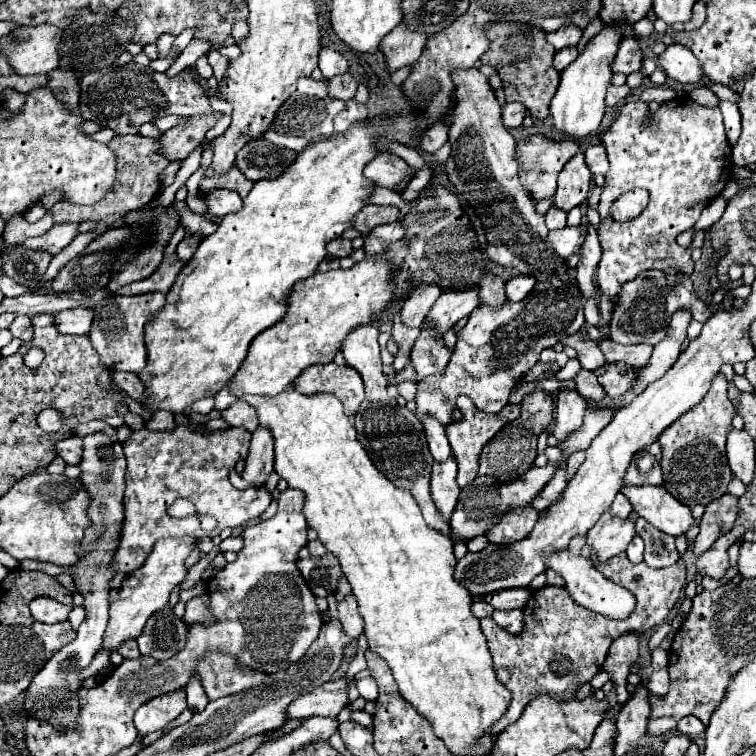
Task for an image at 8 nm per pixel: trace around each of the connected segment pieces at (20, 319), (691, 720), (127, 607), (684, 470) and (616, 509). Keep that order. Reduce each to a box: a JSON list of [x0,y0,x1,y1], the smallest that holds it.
[[10,316,32,340],[676,716,706,738],[104,534,196,650],[658,374,734,508],[610,492,632,518]]

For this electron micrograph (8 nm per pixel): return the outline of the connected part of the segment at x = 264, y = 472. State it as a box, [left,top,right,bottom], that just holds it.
[242,428,274,488]

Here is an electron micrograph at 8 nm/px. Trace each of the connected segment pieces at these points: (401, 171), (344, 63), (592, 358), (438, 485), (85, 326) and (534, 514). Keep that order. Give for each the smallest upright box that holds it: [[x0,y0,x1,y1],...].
[[366,154,410,190],[320,48,348,80],[562,334,606,370],[430,458,460,520],[54,308,94,336],[486,504,538,544]]

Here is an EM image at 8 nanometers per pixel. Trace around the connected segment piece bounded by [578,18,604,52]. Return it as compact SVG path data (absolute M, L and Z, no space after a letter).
M594 18L594 20L588 24L588 28L584 30L584 36L582 36L580 44L578 44L578 50L580 50L580 52L584 52L584 50L586 50L586 44L590 42L590 38L592 38L594 34L598 34L602 28L604 28L604 22L602 22L600 18Z

